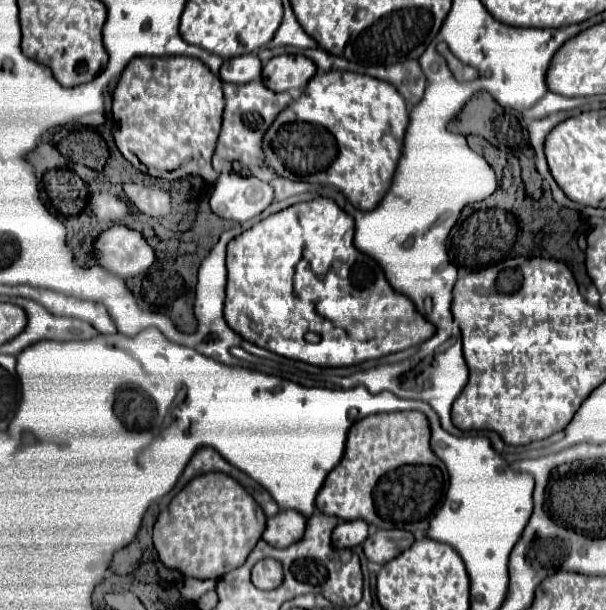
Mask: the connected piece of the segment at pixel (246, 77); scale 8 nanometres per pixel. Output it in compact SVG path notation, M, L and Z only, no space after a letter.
M255 53L249 55L241 55L241 57L233 57L233 59L225 59L219 71L221 81L225 83L235 83L235 85L243 85L249 83L253 79L257 79L261 75L261 61Z

